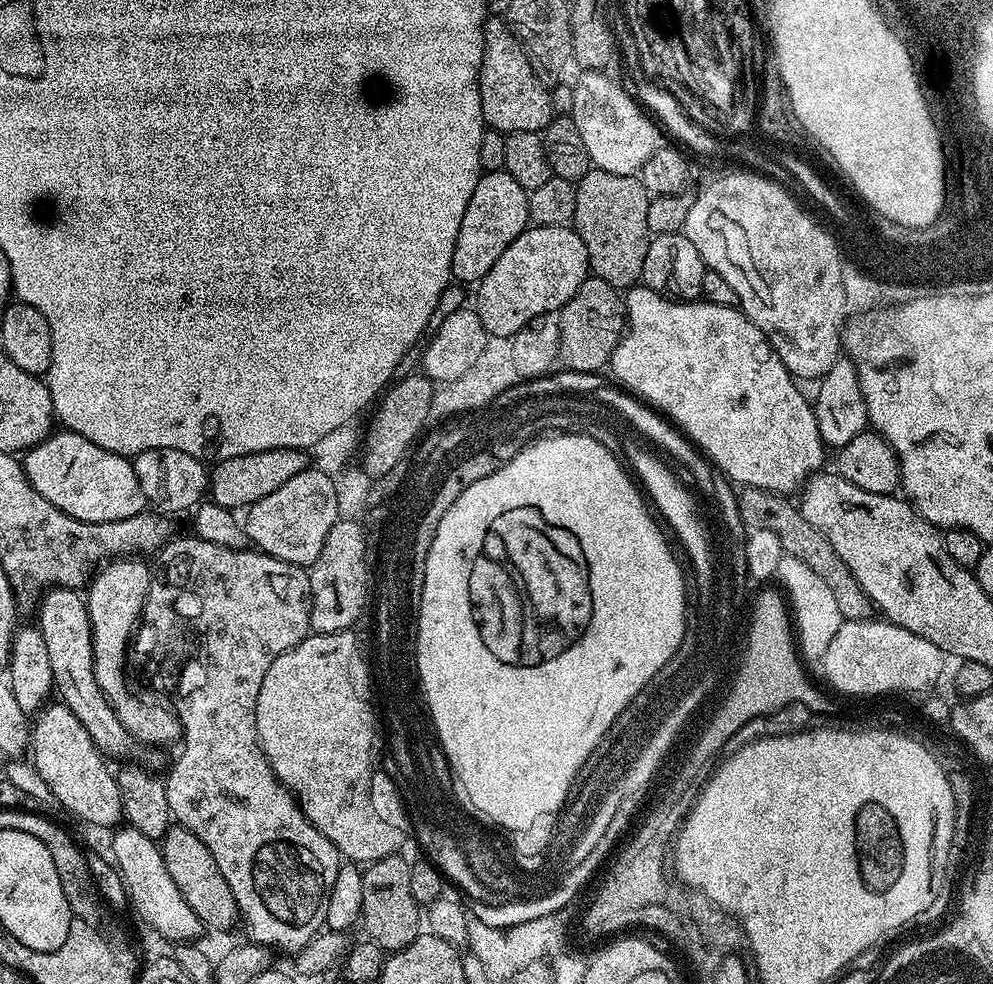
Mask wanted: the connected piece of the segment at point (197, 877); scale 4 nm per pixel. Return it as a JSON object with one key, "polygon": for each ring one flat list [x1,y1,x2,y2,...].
{"polygon":[[172,824,160,840,160,845,170,878,174,879,178,890,182,892,182,896,190,903,190,908,198,914,205,927,210,930,228,930,235,922,237,924,240,918,237,900,226,878,222,877,214,856,206,849,205,843,192,831]]}

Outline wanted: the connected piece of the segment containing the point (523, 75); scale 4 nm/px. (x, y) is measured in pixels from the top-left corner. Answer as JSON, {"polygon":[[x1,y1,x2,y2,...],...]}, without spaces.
{"polygon":[[488,18,484,22,484,57,480,67,480,97,485,125,505,134,510,132,538,132,554,118,549,89,534,74,524,48,508,28,503,18]]}

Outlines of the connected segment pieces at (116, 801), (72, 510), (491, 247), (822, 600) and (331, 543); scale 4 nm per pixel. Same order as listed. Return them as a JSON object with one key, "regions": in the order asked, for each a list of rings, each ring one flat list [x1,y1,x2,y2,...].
{"regions":[[[52,702,35,717,30,728,30,757,52,796,68,812,88,824,112,830,121,823,123,803,117,777,108,769,109,761,86,734,86,726,62,702]],[[67,430,53,431,51,436,44,439,41,444,35,444,23,453,22,463,24,473,29,482,58,510,70,514,70,518,78,518,87,524,105,524,118,522,122,518,134,518,139,512,149,507,149,497,142,494,142,486,138,486,138,474,134,470,132,460,127,456,120,456,117,452,102,450,102,446,94,446,90,438,82,438,82,434]],[[506,171,484,172,478,186,470,192,470,206,462,214,462,230,458,230,458,242,454,246,452,279,461,285,470,286,490,274,490,266,502,258,502,250,514,242,529,227,529,189,518,186]],[[787,554,782,558,782,562,778,562,776,576,778,581,780,580,779,587,786,593,786,600,794,617,794,632,798,637,799,655,805,661,816,659,819,661,827,657,834,641,840,635,842,623,838,602,834,602,834,594,830,594,830,586,826,586,826,582,822,582,822,578,818,578,818,574,814,574,814,570,806,566,806,562,798,562,798,558]],[[341,518,334,522,334,526,330,526,330,534,326,534,326,546,322,546,322,554,318,554,316,561,310,565,308,574,312,591,310,628,313,633,334,634,349,631,353,627,352,623,363,614,364,607,368,602,370,604,370,562,361,553,369,545,359,519]]]}

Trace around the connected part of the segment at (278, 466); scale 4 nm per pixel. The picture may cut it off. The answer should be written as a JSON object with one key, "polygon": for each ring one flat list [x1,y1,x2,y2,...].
{"polygon":[[304,450,255,452,254,454,231,456,225,460,215,461,211,465,207,495,213,503,220,507,244,510,249,504,266,498,266,494,274,494,274,490,278,490,278,486,290,482,290,478,294,478,294,474,309,467,309,464,309,453]]}

